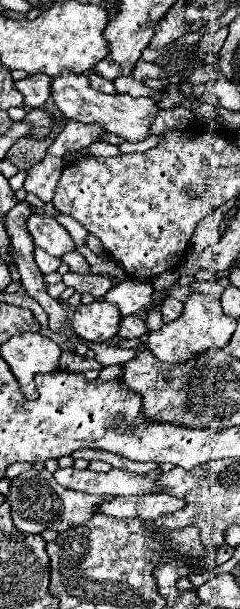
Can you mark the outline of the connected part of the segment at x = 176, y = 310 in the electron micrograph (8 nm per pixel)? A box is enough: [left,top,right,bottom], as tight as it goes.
[159,297,183,323]

